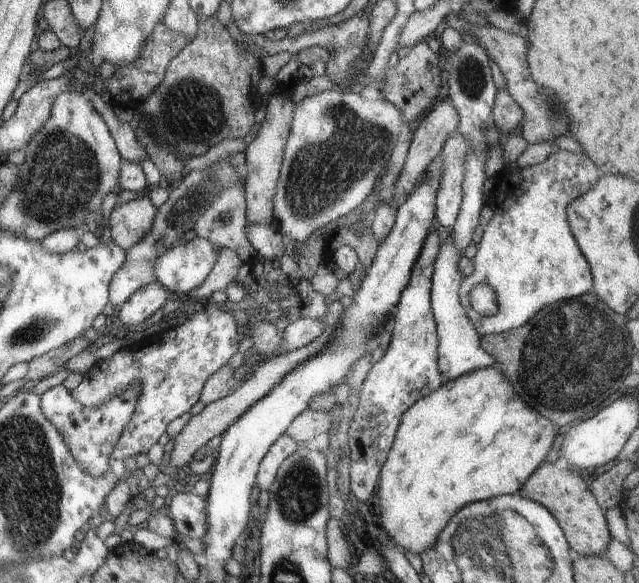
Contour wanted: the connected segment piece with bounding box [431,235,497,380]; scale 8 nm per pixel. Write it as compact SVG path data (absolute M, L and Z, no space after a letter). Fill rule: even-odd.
M454 236L442 239L434 267L433 285L431 288L431 307L436 321L438 335L438 370L446 380L454 380L466 372L478 368L497 366L496 360L480 346L480 336L470 322L459 299L459 288L463 280L458 271L458 263L463 254L454 244Z

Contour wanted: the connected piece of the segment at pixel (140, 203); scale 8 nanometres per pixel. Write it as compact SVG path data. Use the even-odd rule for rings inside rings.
M149 195L126 203L118 202L111 211L110 229L113 243L124 250L131 248L150 232L158 208Z

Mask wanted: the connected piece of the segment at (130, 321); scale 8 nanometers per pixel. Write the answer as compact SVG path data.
M158 281L150 282L138 288L128 300L120 305L120 322L134 328L150 318L159 308L165 306L174 296L169 288L162 286Z

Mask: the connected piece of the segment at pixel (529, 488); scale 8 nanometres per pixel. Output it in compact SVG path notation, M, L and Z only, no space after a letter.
M554 463L540 465L523 485L519 493L542 504L560 524L575 556L596 556L607 550L611 534L605 510L598 505L584 479L573 468L560 469Z

